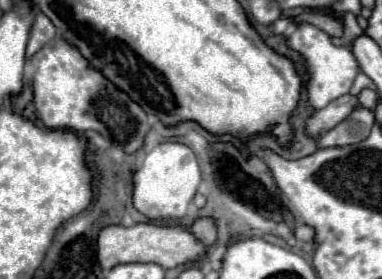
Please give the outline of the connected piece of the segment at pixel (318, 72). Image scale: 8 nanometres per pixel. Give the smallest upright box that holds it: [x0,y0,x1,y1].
[288,24,360,108]

